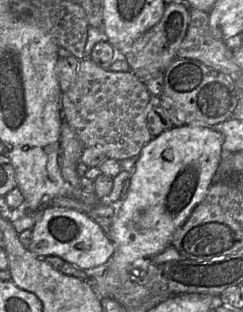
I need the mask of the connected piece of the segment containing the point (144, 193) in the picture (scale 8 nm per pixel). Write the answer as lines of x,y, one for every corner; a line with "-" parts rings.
183,125
173,127
153,137
142,149
131,176
125,198
116,205
109,239
114,245
114,254
105,264
107,271
118,275
122,281
131,280
130,270
139,259
152,259
171,245
175,232
185,223
194,208
205,198
222,159
223,136
211,127

